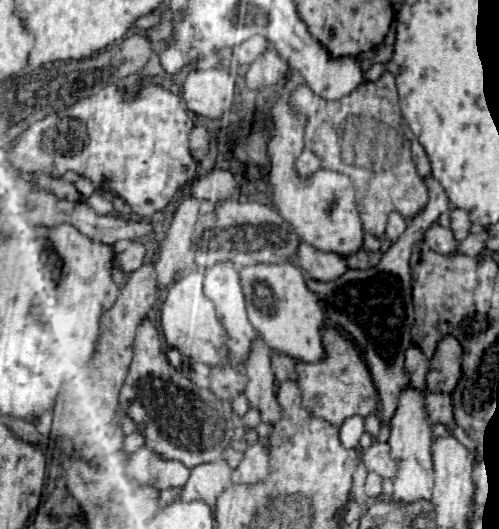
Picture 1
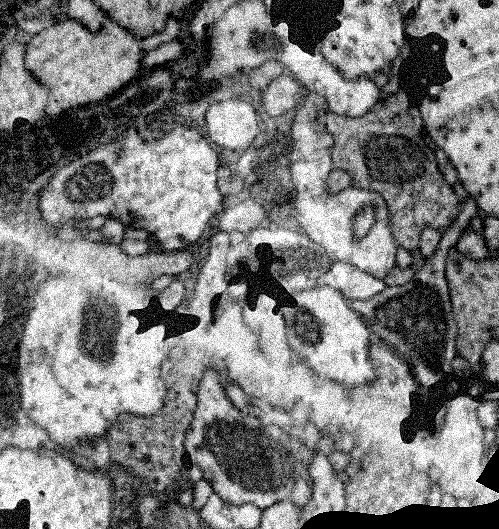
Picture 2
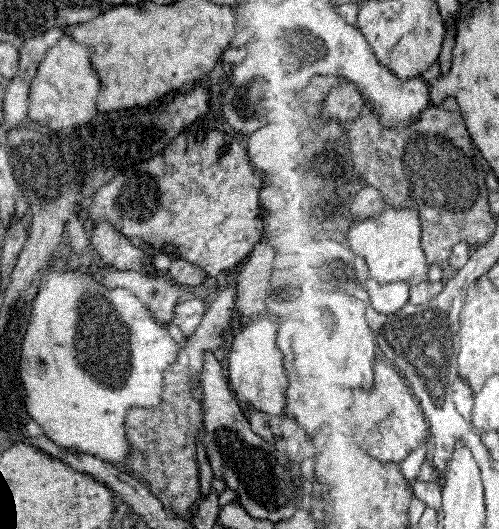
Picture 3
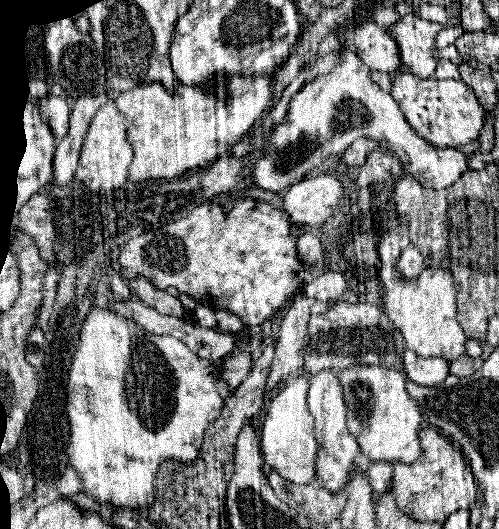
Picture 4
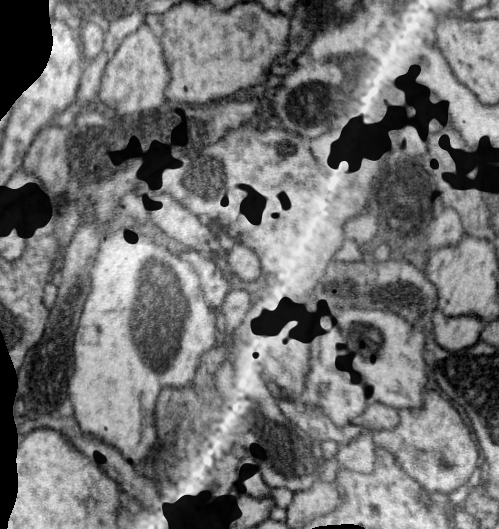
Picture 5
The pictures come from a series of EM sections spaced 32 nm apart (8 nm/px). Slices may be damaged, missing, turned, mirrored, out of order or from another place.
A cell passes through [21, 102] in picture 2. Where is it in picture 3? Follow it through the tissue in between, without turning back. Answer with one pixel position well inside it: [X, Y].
[64, 94]

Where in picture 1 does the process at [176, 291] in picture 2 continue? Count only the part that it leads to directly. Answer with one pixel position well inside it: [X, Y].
[130, 260]

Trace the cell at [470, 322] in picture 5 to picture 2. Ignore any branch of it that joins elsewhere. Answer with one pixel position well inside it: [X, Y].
[355, 285]

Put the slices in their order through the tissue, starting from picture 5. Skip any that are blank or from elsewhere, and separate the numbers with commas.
5, 3, 4, 1, 2

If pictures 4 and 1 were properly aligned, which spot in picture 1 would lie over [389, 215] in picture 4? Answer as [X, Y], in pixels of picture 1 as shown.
[281, 119]

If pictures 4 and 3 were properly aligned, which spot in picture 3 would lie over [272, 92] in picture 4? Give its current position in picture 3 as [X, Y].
[239, 31]

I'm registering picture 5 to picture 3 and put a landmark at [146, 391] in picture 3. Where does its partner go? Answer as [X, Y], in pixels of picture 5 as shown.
[181, 375]

